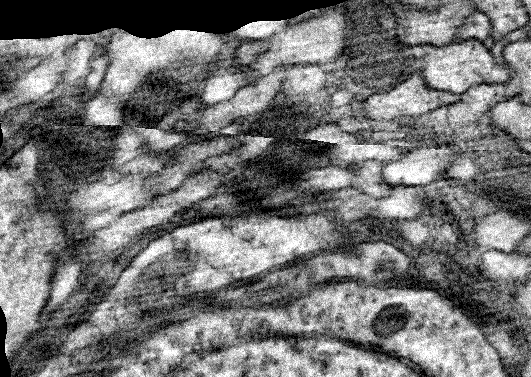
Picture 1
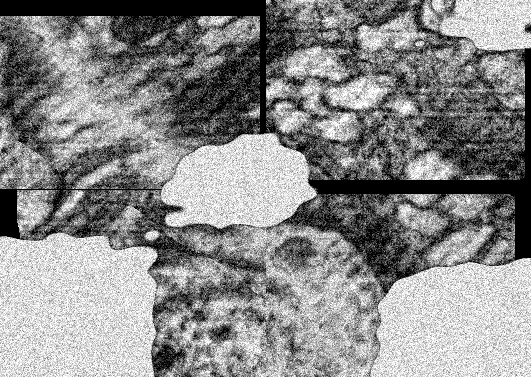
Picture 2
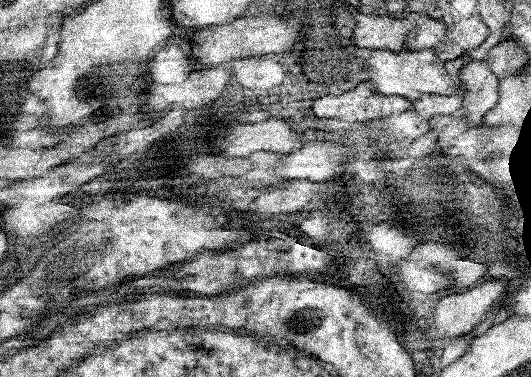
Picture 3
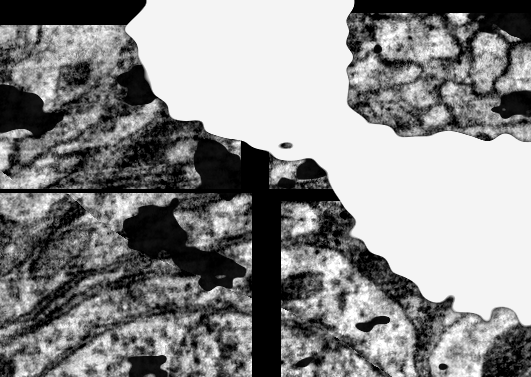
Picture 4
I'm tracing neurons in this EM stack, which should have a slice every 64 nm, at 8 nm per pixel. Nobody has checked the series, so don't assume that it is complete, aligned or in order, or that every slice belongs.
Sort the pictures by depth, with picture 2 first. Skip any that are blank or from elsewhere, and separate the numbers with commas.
2, 1, 3, 4

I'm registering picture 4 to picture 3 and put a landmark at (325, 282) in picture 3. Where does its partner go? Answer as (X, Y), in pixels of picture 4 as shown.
(325, 246)

